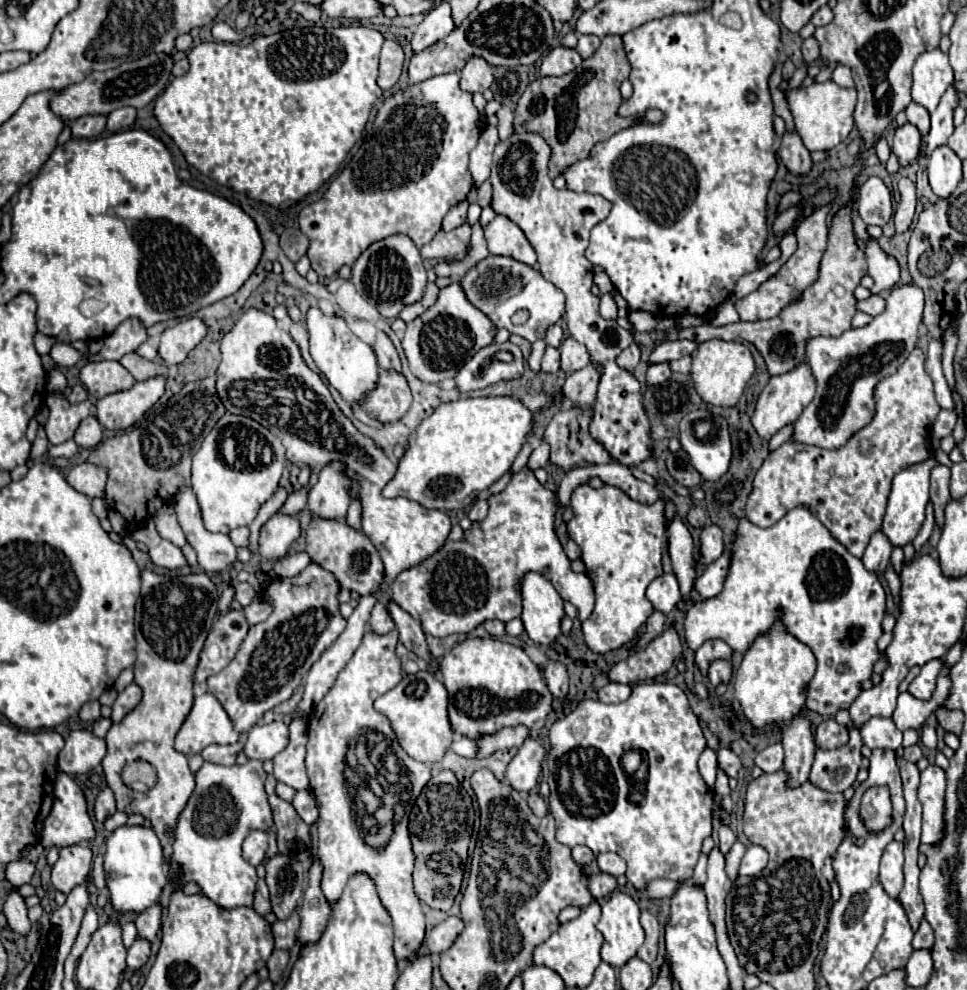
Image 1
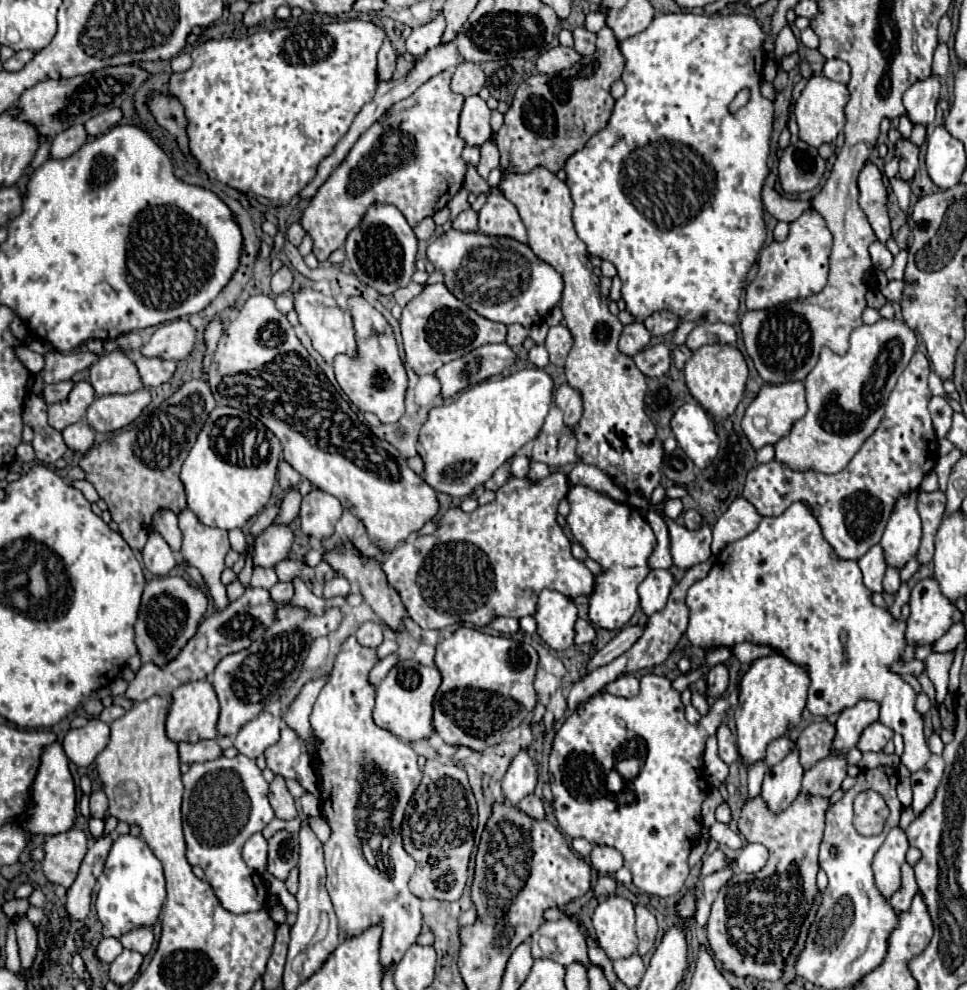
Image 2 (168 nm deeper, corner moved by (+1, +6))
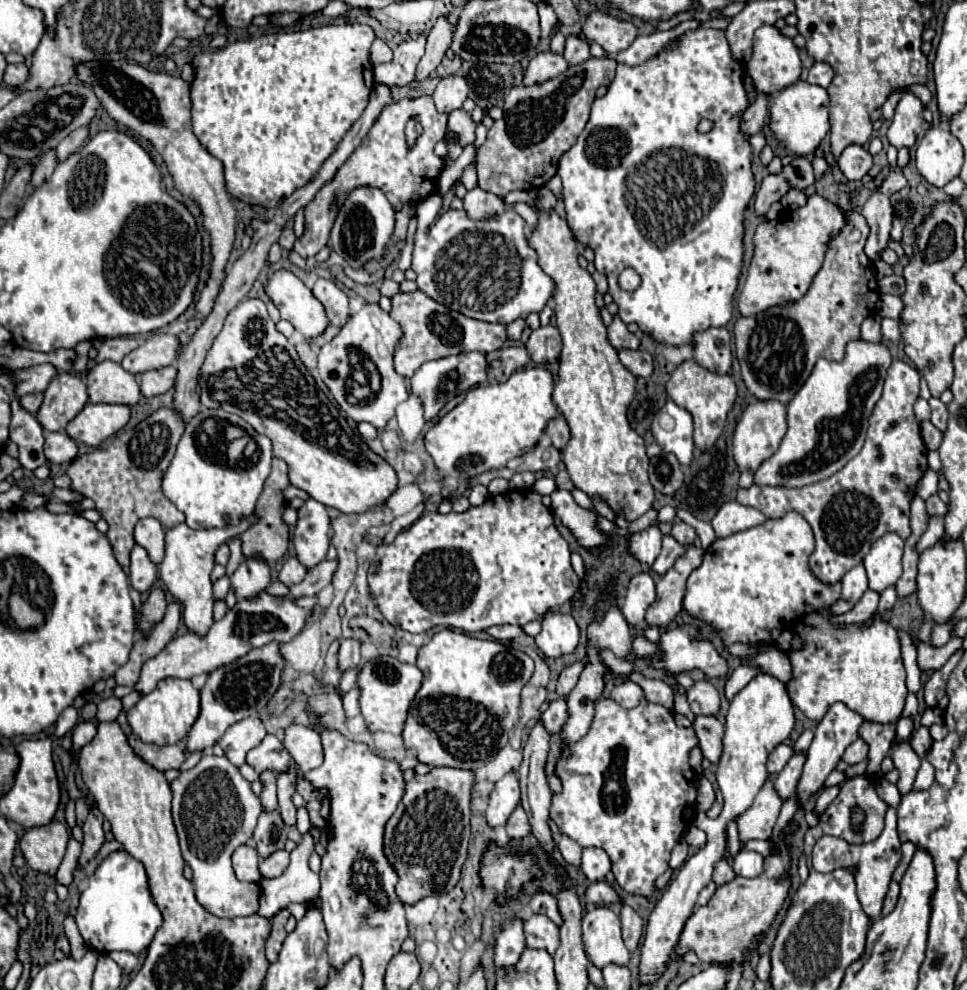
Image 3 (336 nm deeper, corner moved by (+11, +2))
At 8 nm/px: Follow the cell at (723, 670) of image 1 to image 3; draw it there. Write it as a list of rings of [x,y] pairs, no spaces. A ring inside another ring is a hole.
[[[699,680],[691,690],[687,690],[687,702],[697,716],[715,716],[719,712],[719,700],[717,688],[707,680]]]

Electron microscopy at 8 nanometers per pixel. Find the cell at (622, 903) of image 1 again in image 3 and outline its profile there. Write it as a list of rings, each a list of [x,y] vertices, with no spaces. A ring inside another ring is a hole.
[[[607,906],[593,908],[583,916],[583,946],[599,970],[607,964],[625,966],[629,962],[629,950],[621,940],[619,916]]]

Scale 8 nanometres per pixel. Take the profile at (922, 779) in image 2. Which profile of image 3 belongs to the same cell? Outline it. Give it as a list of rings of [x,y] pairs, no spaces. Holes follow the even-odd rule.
[[[921,760],[921,768],[917,772],[917,778],[915,778],[915,790],[927,790],[931,784],[933,784],[933,778],[935,776],[935,768],[929,764],[929,760]]]

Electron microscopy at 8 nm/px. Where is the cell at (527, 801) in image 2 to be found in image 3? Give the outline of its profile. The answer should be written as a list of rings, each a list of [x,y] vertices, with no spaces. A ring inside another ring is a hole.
[[[517,806],[517,808],[515,808],[515,812],[513,812],[513,814],[509,816],[509,820],[507,820],[505,830],[507,830],[507,834],[509,834],[511,840],[521,840],[521,838],[525,838],[525,836],[531,832],[529,818],[527,818],[523,806]]]

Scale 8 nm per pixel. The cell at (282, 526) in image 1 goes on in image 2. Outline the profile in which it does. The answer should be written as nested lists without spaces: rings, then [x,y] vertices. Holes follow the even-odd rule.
[[[271,524],[255,538],[255,552],[253,564],[271,568],[281,560],[289,558],[291,544],[293,544],[293,530],[287,524]]]

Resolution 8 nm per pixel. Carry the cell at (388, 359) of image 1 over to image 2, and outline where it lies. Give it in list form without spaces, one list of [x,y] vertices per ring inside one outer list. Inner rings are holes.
[[[351,298],[349,302],[353,306],[353,322],[357,338],[369,338],[371,334],[383,334],[383,330],[387,330],[389,324],[381,316],[381,312],[377,312],[363,298]]]

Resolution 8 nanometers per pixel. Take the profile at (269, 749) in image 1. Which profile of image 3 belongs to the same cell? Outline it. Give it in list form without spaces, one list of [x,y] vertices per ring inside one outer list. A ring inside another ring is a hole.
[[[249,718],[249,720],[239,720],[237,724],[229,726],[227,732],[221,736],[219,746],[225,750],[225,756],[235,764],[241,766],[245,762],[245,756],[251,748],[261,744],[265,738],[265,726],[259,718]]]

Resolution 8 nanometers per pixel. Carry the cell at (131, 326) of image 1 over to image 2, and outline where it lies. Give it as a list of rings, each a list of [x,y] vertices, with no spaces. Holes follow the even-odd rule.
[[[49,352],[45,354],[45,368],[41,370],[41,378],[47,384],[71,380],[75,372],[81,372],[89,368],[95,360],[99,360],[99,354],[95,352],[71,352],[71,354],[61,354],[61,352]]]

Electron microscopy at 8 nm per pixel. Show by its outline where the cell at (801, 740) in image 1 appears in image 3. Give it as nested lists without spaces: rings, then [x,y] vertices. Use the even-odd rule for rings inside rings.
[[[767,780],[761,792],[755,796],[753,806],[739,816],[739,840],[745,844],[747,840],[767,840],[771,838],[771,830],[775,826],[777,814],[781,810],[781,798],[773,790],[773,782]]]

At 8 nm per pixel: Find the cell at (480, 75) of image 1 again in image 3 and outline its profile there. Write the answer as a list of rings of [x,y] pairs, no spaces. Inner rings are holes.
[[[447,76],[437,84],[437,88],[433,92],[435,108],[439,112],[449,114],[449,112],[461,108],[461,104],[467,98],[467,92],[469,92],[469,86],[461,76]]]

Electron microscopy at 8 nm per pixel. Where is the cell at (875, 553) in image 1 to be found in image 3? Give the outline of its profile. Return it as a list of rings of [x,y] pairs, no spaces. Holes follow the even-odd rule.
[[[863,564],[851,568],[845,576],[843,576],[843,582],[841,582],[841,598],[855,604],[867,590],[867,574],[865,574],[865,568]]]

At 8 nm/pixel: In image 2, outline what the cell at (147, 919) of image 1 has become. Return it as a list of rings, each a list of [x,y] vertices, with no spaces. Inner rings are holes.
[[[141,926],[139,930],[131,930],[131,934],[123,934],[121,944],[129,950],[137,950],[139,954],[147,954],[153,946],[153,930],[149,926]]]

